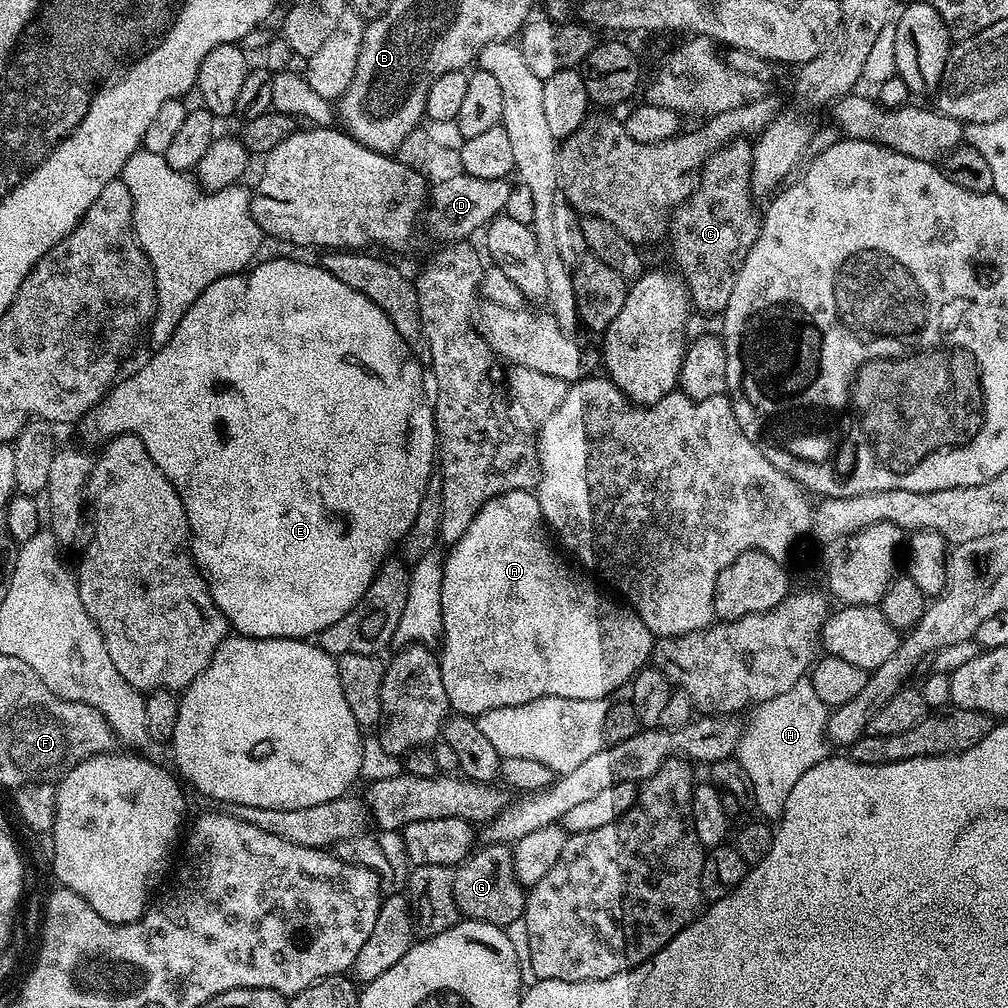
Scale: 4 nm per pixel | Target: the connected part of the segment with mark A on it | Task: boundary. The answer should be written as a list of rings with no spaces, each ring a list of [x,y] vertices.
[[[514,490],[513,492],[507,492],[501,496],[490,498],[490,502],[486,502],[482,506],[482,510],[478,510],[478,514],[474,514],[474,520],[470,522],[470,526],[466,526],[466,534],[462,534],[462,538],[458,538],[458,542],[451,545],[449,552],[452,553],[450,553],[449,556],[445,555],[443,557],[442,563],[444,565],[444,573],[442,574],[442,622],[444,623],[444,631],[442,633],[442,645],[444,644],[444,649],[439,649],[438,659],[440,662],[440,673],[442,674],[442,686],[446,686],[448,703],[453,713],[476,718],[479,717],[479,712],[492,712],[495,708],[508,708],[504,710],[520,710],[530,702],[534,702],[543,696],[557,696],[558,698],[608,698],[611,697],[610,694],[615,690],[615,688],[620,688],[623,684],[625,687],[625,685],[632,680],[633,676],[635,676],[641,668],[645,667],[645,665],[649,663],[654,647],[654,637],[650,629],[648,629],[648,627],[642,622],[642,618],[637,616],[636,613],[632,611],[631,607],[623,606],[624,608],[619,608],[614,601],[603,600],[603,598],[600,597],[599,590],[596,589],[590,581],[583,580],[580,576],[572,576],[571,570],[564,565],[563,558],[565,559],[565,557],[561,555],[559,551],[557,551],[558,553],[552,552],[551,543],[553,544],[553,541],[550,539],[549,529],[545,525],[544,515],[540,509],[540,504],[536,501],[535,491],[529,490],[523,492],[522,490]]]

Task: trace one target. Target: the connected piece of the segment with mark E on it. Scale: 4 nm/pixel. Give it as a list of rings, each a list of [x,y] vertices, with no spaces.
[[[268,260],[265,264],[259,264],[257,263],[245,271],[234,272],[230,276],[218,278],[210,286],[206,286],[206,290],[202,290],[202,294],[198,294],[194,306],[190,306],[190,310],[186,310],[186,314],[182,314],[182,322],[178,322],[178,330],[174,330],[170,342],[166,342],[166,346],[155,349],[151,353],[153,356],[149,358],[148,364],[142,365],[133,376],[126,377],[121,384],[119,381],[108,395],[88,413],[86,425],[88,424],[89,430],[94,435],[104,436],[103,438],[111,438],[125,432],[132,432],[138,438],[142,438],[150,458],[154,458],[158,470],[162,470],[162,474],[166,474],[166,478],[176,487],[176,493],[182,498],[182,506],[186,510],[188,531],[191,536],[192,558],[195,560],[197,568],[200,569],[200,573],[204,575],[204,581],[208,584],[214,602],[224,611],[224,617],[228,620],[229,625],[239,635],[246,636],[249,640],[298,640],[315,637],[322,630],[334,626],[334,622],[338,622],[338,618],[342,618],[342,614],[350,614],[350,610],[359,602],[362,594],[366,594],[366,590],[380,569],[380,565],[391,553],[388,551],[395,544],[397,547],[403,541],[404,535],[410,530],[410,525],[414,522],[414,514],[418,514],[418,505],[422,503],[424,491],[428,488],[428,479],[434,474],[434,457],[438,452],[436,417],[433,405],[430,403],[429,393],[428,396],[424,393],[426,372],[425,369],[424,372],[420,369],[423,368],[421,361],[417,360],[416,355],[408,349],[406,342],[398,334],[398,330],[394,330],[394,322],[390,322],[388,315],[378,306],[374,306],[374,302],[370,302],[370,298],[366,298],[358,290],[352,290],[350,286],[346,286],[346,282],[338,282],[338,278],[334,278],[334,274],[330,274],[316,262],[303,264],[300,260]]]

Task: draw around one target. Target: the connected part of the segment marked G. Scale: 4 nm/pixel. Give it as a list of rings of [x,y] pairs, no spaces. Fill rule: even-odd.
[[[491,842],[477,847],[454,872],[454,898],[460,908],[461,917],[469,920],[481,920],[499,928],[507,929],[521,919],[524,914],[526,889],[516,881],[512,849],[508,844]]]

